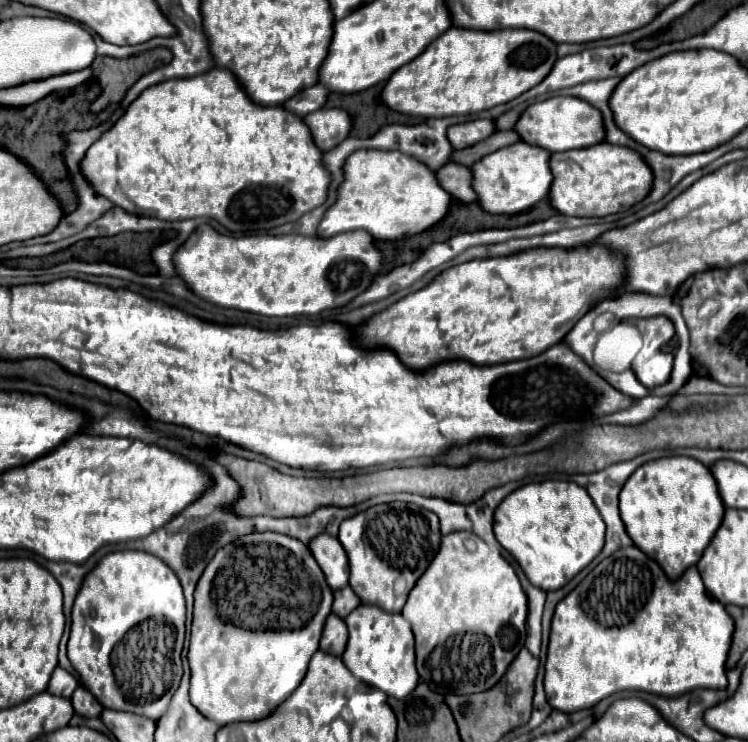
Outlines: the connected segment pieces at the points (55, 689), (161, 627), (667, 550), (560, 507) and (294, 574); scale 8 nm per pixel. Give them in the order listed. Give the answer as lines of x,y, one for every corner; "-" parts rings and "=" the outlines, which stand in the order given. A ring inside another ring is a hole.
56,667
54,669
54,675
52,675
52,679
50,679
50,683
48,683
48,691
52,693
52,695
60,695
60,697
70,697
74,691
76,691
76,687
78,687
80,683
78,683
78,679
74,677
74,675
70,675
66,669
62,669
62,667
=
132,549
108,553
90,575
86,575
72,609
68,659
80,675
82,685
94,693
104,707
146,715
158,721
166,713
182,677
180,653
184,645
184,613
182,585
162,559
=
674,455
648,461
630,475
626,487
622,487
620,511
622,521
626,523
626,531
630,533
634,545
646,551
646,555
654,557
670,579
678,579
688,567
698,563
704,549
718,531
726,507
722,503
722,497
718,495
718,485
712,471
692,457
=
570,481
528,483
510,493
494,513
494,535
514,555
528,581
544,591
564,587
604,547
606,525
586,489
=
266,531
238,537
234,543
222,547
206,565
194,591
194,621
188,651
188,663
192,671
190,701
194,707
218,725
256,721
270,715
302,683
308,661
318,651
322,627
330,611
332,589
328,587
324,573
314,561
310,549
302,541
-
288,623
298,625
296,629
288,629

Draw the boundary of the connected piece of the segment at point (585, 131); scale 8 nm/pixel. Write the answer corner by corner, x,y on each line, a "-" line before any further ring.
552,97
542,103
534,103
522,113
514,129
522,135
526,143
544,147
548,151
584,149
584,147
604,141
606,137
602,113
578,97

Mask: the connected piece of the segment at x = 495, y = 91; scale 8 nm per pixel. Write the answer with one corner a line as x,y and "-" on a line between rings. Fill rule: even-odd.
452,27
412,63
400,67
384,87
384,103
406,115
470,115
508,103
546,79
558,61
556,43
530,29
476,31

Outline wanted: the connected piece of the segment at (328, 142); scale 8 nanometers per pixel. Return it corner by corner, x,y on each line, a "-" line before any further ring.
320,109
306,115
304,121
324,153
342,143
352,129
352,119
344,109

